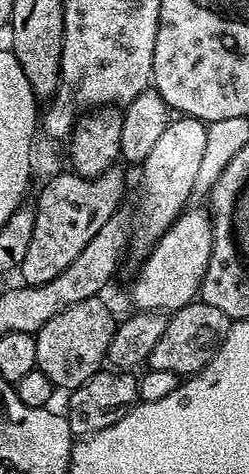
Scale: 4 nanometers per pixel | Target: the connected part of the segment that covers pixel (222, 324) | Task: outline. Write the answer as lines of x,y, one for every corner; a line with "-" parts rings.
198,299
190,305
184,305
170,316
167,331
163,331
159,343
155,343
155,351
151,351
148,368
178,375
198,373
219,351
230,324
230,317
223,315
219,307
211,307
205,301

